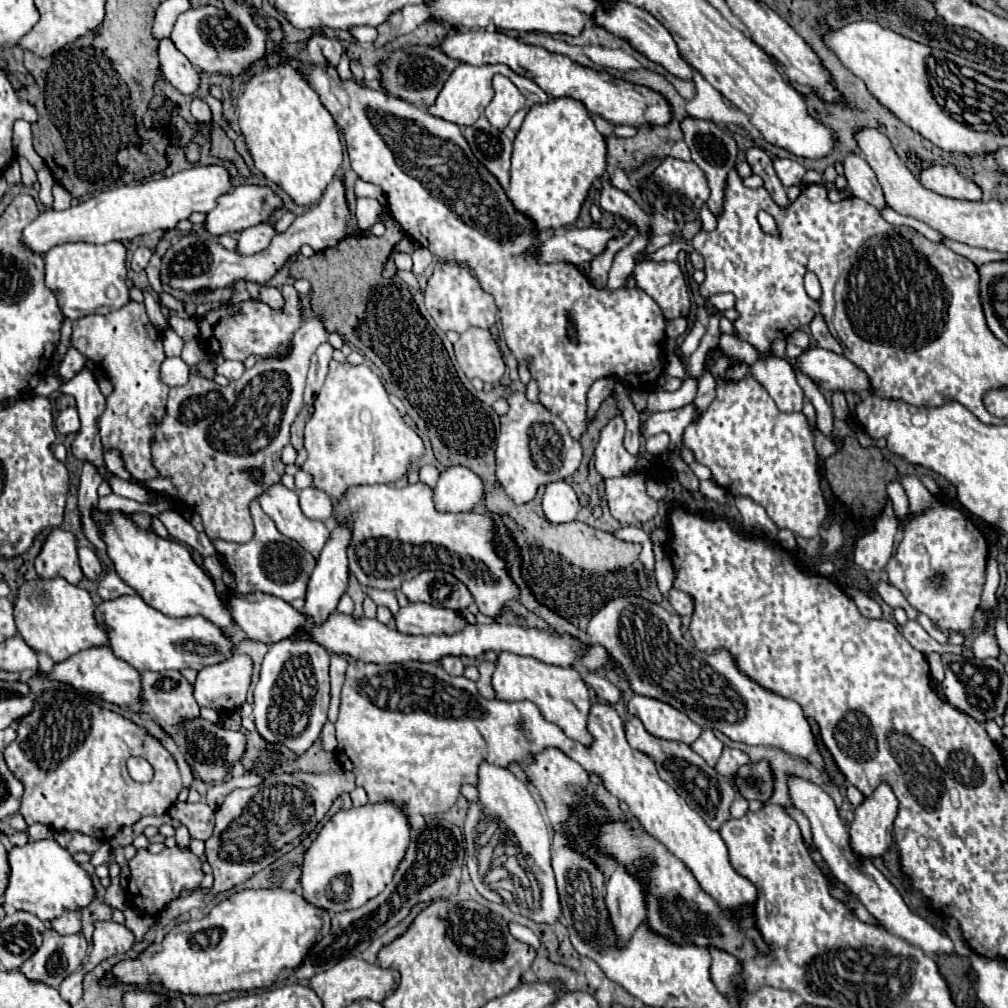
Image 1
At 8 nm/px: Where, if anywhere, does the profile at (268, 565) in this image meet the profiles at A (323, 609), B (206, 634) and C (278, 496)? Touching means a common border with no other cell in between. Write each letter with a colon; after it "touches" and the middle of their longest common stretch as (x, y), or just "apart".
A: touches (308, 578)
B: apart
C: touches (283, 533)

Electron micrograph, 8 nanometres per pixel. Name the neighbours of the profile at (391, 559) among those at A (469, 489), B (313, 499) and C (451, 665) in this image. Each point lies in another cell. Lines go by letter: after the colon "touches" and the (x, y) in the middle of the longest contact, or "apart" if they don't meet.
A: touches (447, 510)
B: touches (332, 510)
C: apart

